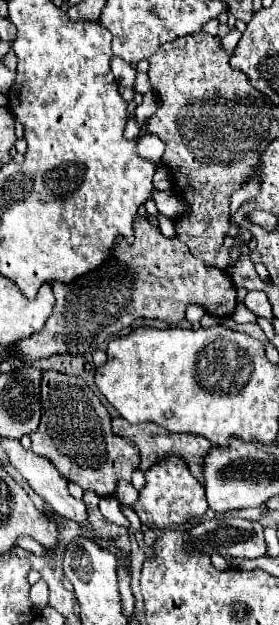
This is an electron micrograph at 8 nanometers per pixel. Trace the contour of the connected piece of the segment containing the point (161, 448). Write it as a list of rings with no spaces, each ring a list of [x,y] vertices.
[[[116,418],[112,420],[112,430],[116,436],[122,436],[122,438],[128,438],[132,440],[138,450],[140,450],[140,470],[142,472],[148,472],[148,468],[152,464],[158,464],[164,456],[182,456],[184,462],[188,464],[192,476],[198,478],[198,482],[204,486],[204,456],[208,452],[212,452],[212,448],[216,448],[216,444],[208,442],[204,436],[194,436],[194,434],[168,434],[164,428],[156,426],[156,424],[150,424],[150,422],[144,422],[144,424],[130,424],[126,422],[124,418]]]

